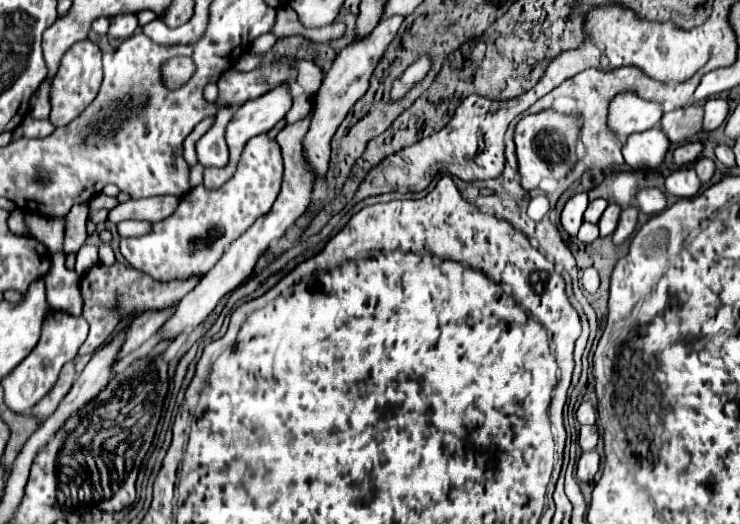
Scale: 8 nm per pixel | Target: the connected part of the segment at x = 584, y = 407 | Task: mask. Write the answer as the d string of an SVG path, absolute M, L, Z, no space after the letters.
M581 403L577 409L577 421L585 425L595 425L597 423L597 409L591 403Z

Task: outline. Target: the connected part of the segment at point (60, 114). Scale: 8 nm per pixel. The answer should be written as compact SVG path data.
M83 39L77 45L73 45L63 55L57 76L52 81L50 95L53 109L51 109L49 121L55 127L65 127L73 119L77 119L85 111L85 107L97 97L99 87L101 87L101 79L103 79L101 49L93 41L89 41L89 39Z

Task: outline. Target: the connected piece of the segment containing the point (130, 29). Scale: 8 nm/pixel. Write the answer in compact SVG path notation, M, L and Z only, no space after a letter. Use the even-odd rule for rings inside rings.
M117 15L117 17L111 17L109 21L111 21L111 25L109 25L107 35L115 37L115 39L131 37L137 31L137 27L139 27L137 15Z

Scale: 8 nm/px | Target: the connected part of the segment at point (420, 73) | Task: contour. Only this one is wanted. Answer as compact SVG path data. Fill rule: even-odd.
M419 57L413 65L409 65L407 71L399 79L395 79L393 89L391 89L391 101L399 99L401 95L405 95L405 91L409 91L415 83L419 83L429 71L429 65L431 65L429 57Z

